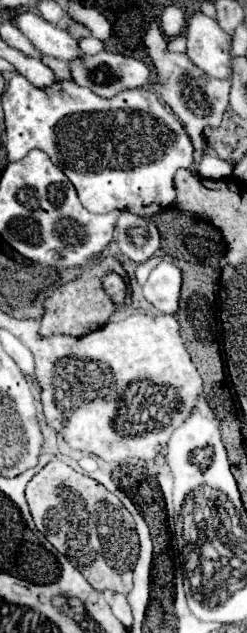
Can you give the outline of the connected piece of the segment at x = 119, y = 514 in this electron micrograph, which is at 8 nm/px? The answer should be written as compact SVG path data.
M52 460L46 464L28 484L26 498L30 512L34 516L36 528L64 554L78 570L84 574L84 578L96 588L96 590L112 590L120 594L128 594L132 590L132 570L138 560L138 534L132 514L126 510L126 506L120 502L120 498L112 492L108 492L100 482L78 474L62 460Z

